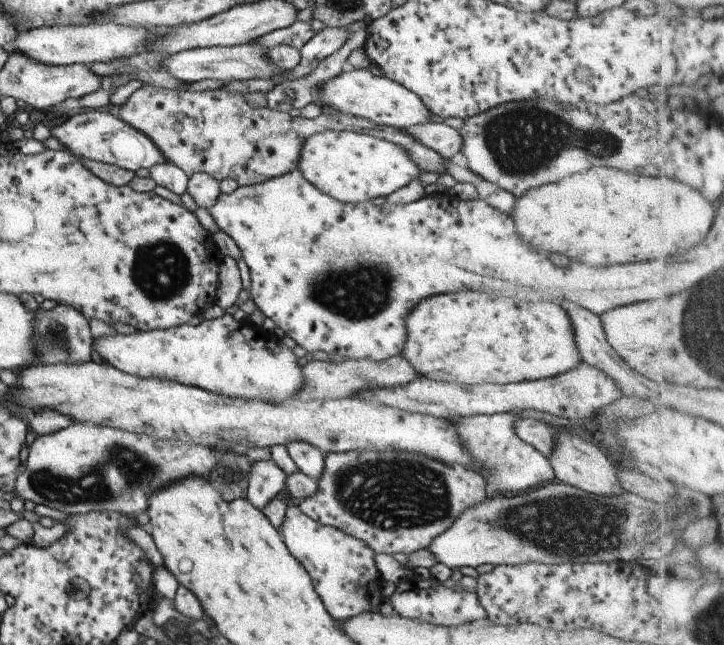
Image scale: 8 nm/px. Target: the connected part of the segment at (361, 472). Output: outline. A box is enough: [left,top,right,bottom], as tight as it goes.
[298,451,485,554]

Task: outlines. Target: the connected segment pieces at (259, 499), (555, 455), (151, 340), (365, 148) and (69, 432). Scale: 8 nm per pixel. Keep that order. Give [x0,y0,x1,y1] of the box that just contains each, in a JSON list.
[[247,459,285,511],[548,433,623,497],[92,314,304,403],[296,131,420,203],[13,422,223,517]]

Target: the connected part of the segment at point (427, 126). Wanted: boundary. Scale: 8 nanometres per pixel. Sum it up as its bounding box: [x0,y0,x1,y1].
[400,123,461,159]

